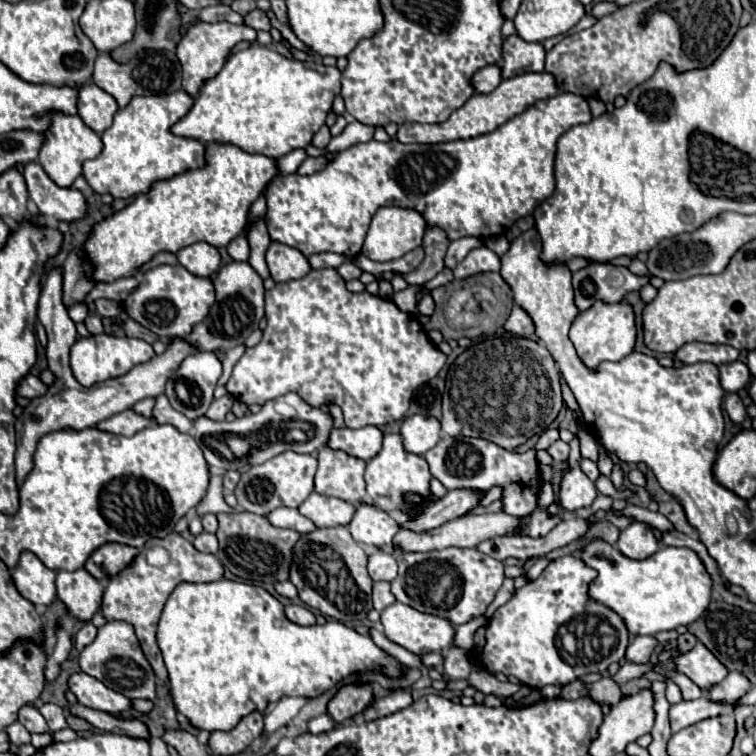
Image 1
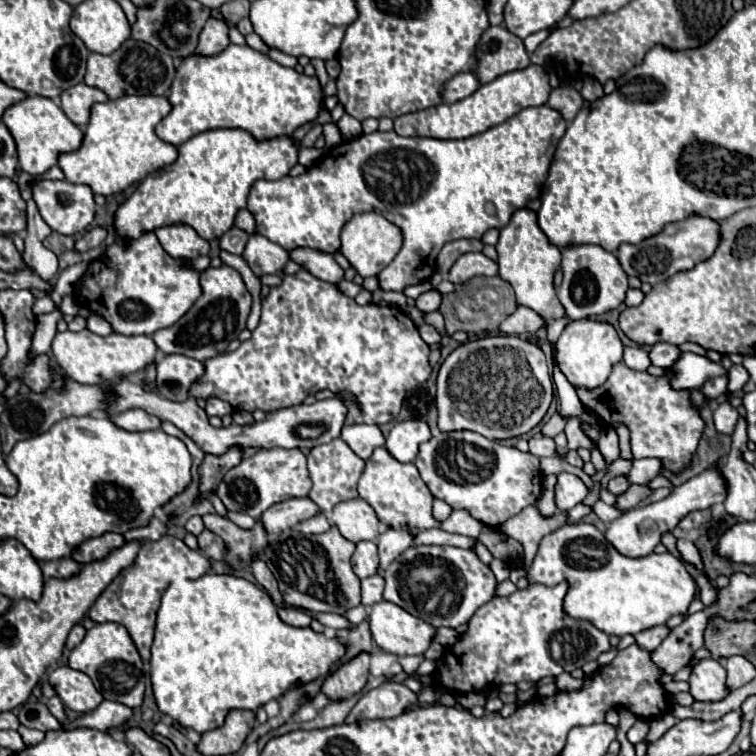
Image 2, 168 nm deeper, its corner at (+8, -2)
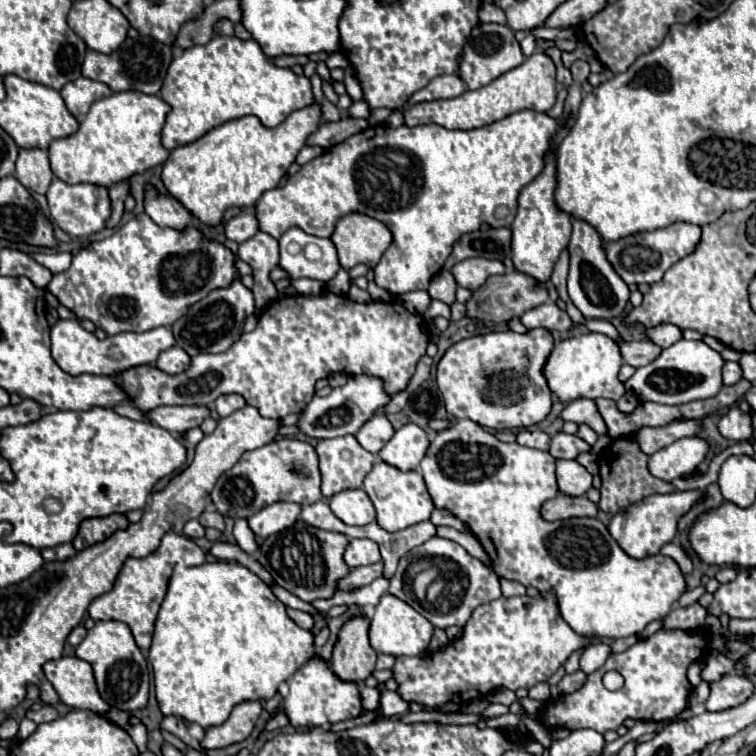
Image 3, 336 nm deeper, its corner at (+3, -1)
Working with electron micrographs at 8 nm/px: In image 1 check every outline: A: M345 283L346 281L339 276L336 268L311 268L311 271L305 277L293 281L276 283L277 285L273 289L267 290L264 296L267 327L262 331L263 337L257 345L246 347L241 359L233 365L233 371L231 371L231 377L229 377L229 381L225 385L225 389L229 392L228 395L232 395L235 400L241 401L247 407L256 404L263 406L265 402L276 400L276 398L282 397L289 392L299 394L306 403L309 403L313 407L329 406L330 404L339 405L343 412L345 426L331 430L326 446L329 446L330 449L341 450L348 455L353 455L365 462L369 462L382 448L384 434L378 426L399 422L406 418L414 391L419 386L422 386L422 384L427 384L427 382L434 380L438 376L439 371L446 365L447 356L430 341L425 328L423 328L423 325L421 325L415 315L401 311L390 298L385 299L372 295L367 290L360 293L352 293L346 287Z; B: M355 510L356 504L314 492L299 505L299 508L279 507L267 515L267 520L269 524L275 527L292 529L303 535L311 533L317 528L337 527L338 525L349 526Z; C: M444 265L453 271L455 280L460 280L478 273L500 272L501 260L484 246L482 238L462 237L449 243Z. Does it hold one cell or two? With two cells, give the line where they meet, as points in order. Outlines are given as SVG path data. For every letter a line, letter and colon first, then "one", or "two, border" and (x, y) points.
A: two, border (345, 426), (350, 428), (359, 428), (368, 424), (377, 426)
B: two, border (298, 508), (304, 516), (318, 527)
C: two, border (483, 246), (473, 248), (451, 269)

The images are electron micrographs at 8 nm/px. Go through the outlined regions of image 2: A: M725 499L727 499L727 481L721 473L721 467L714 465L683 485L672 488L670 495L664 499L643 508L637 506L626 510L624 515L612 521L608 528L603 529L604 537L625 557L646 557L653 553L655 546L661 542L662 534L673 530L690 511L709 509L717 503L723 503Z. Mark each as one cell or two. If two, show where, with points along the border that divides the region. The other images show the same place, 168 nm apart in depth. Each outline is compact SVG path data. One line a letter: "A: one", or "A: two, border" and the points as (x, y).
A: one

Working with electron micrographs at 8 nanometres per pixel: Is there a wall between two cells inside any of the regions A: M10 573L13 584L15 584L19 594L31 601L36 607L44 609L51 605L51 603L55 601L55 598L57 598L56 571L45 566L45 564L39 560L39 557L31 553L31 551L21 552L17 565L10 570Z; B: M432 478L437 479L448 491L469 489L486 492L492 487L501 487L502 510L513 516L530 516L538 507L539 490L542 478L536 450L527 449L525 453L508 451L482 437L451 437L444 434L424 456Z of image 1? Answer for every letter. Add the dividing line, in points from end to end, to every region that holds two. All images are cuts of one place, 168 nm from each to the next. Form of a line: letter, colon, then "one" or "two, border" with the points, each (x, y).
A: one
B: one

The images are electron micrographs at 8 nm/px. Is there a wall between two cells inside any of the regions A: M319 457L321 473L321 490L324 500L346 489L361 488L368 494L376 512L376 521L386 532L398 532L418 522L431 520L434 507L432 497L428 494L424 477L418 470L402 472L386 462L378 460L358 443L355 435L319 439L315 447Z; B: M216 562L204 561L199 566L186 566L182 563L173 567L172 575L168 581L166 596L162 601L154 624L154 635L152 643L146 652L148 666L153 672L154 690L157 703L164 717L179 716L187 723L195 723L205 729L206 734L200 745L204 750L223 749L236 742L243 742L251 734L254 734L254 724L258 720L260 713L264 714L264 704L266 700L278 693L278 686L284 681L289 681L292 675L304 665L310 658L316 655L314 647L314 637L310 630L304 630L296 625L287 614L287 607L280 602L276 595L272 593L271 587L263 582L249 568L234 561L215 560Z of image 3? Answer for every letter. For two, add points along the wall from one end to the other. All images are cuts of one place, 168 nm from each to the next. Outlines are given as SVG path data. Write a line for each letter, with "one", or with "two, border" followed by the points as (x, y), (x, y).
A: two, border (378, 460), (363, 478), (363, 488)
B: two, border (262, 702), (257, 699), (240, 701), (222, 723), (204, 728)

